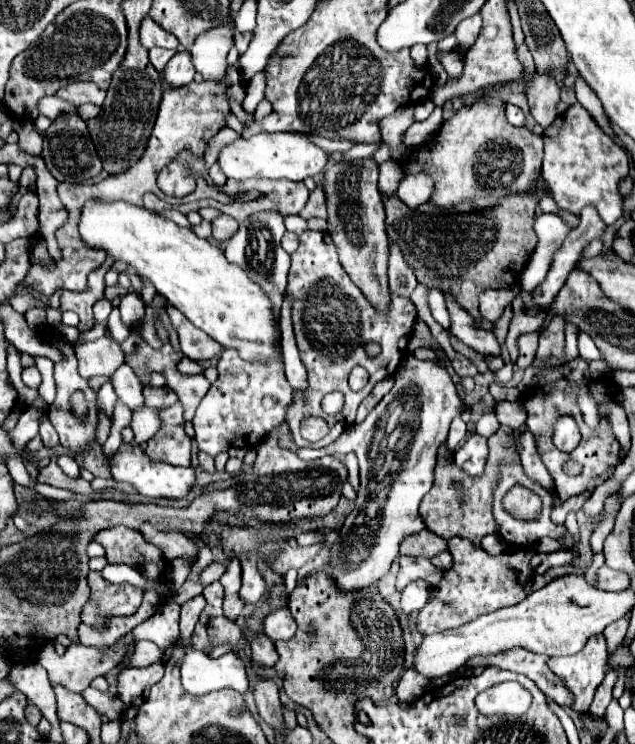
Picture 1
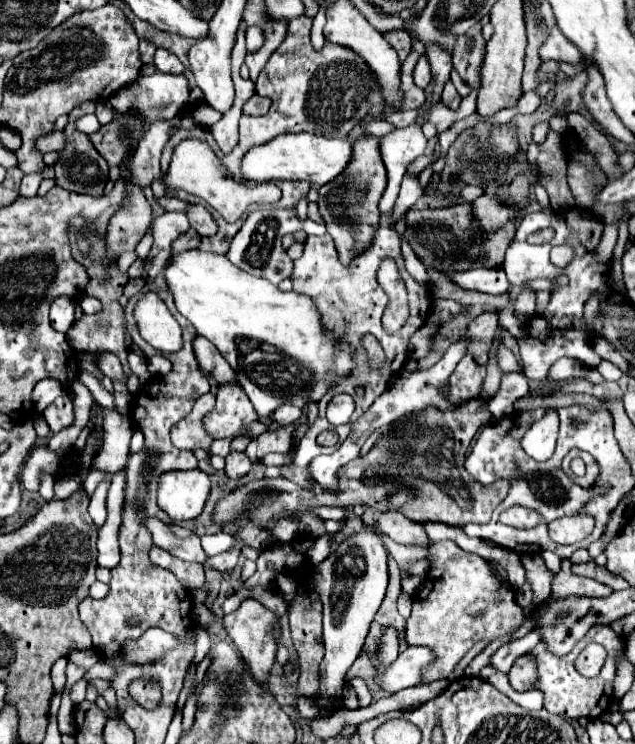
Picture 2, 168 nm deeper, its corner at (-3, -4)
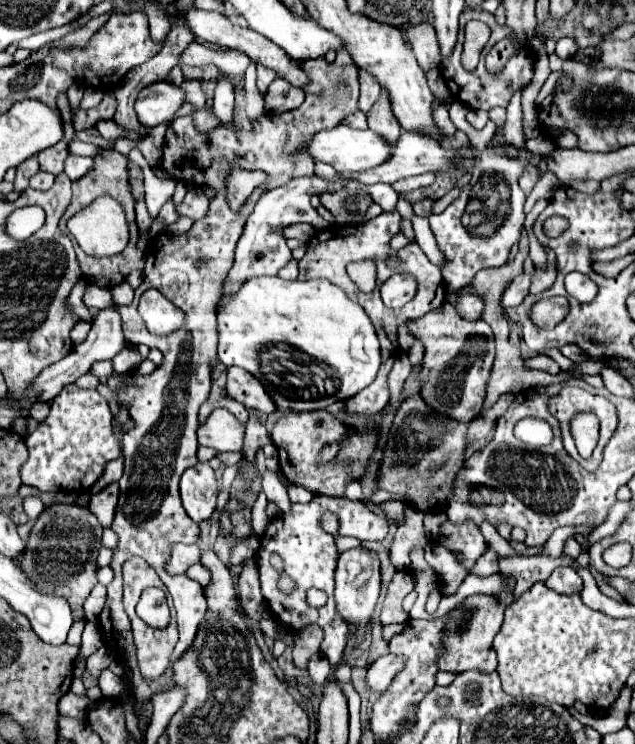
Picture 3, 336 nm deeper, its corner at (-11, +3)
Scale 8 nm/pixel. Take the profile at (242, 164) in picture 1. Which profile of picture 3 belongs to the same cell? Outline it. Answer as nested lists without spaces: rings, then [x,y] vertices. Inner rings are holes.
[[[335,126],[321,130],[319,134],[313,134],[313,138],[305,144],[305,152],[315,160],[315,162],[325,162],[331,164],[337,172],[363,172],[369,168],[375,168],[383,164],[387,158],[391,158],[393,150],[371,130],[355,130],[349,126]]]

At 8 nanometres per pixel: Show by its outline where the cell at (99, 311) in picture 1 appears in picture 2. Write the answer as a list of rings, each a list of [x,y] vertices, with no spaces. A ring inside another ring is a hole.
[[[83,295],[83,297],[81,297],[79,307],[81,307],[83,313],[87,313],[87,315],[101,311],[101,303],[99,303],[95,297],[89,297],[89,295]]]

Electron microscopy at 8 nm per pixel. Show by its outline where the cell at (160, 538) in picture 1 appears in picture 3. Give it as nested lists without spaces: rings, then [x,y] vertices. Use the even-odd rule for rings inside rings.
[[[173,544],[165,568],[169,574],[185,574],[191,564],[199,562],[199,554],[201,550],[197,544]]]

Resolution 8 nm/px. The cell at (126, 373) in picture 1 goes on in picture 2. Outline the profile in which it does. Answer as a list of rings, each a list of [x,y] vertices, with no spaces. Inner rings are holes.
[[[99,351],[99,357],[95,357],[95,361],[99,361],[99,371],[103,371],[105,377],[111,377],[111,379],[123,377],[121,363],[119,363],[119,359],[113,353]]]

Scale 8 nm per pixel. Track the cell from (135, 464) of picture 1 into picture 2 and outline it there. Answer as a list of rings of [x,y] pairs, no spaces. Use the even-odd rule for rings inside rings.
[[[201,469],[163,473],[159,479],[159,507],[173,521],[195,519],[201,515],[209,491],[209,475]]]

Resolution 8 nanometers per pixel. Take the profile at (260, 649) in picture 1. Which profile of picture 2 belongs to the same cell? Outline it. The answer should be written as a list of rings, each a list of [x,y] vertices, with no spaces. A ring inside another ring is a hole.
[[[245,599],[237,611],[223,617],[227,635],[233,639],[233,643],[241,651],[253,677],[263,685],[267,683],[267,675],[269,675],[269,669],[271,669],[271,665],[275,661],[275,653],[277,653],[277,643],[273,639],[273,627],[277,621],[279,621],[277,615],[273,611],[269,611],[267,607],[263,607],[257,599]]]

